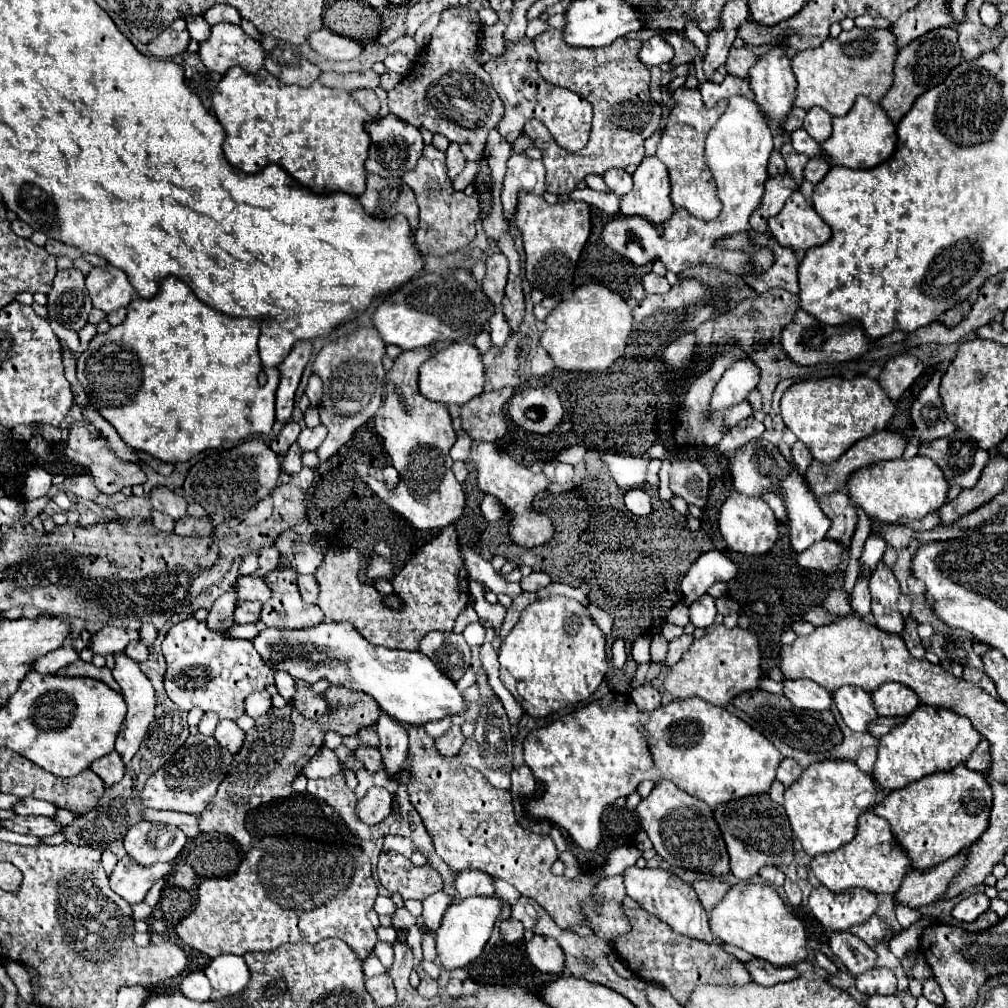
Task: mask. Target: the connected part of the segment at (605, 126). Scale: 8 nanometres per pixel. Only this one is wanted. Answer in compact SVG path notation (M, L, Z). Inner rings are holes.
M548 29L536 37L534 45L538 51L540 75L556 87L564 87L582 95L594 107L590 141L578 153L566 153L566 149L554 141L550 131L538 119L530 119L524 125L524 133L534 139L536 147L544 155L542 161L546 167L546 189L556 195L570 195L590 173L600 175L608 169L624 169L630 163L638 165L644 159L644 141L658 129L662 115L662 107L654 103L648 93L650 69L638 61L638 49L642 47L642 41L622 37L606 49L574 49L564 43L560 29Z

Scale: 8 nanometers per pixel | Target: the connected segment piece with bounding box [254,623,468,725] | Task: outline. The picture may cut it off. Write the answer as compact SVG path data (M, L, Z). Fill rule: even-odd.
M322 623L310 629L262 629L260 635L254 639L254 647L270 667L286 671L292 677L304 679L308 683L316 683L320 677L326 677L330 683L372 695L378 701L380 709L402 725L426 725L430 721L440 721L444 717L462 715L468 711L468 703L464 695L458 691L456 683L450 677L446 677L424 653L370 645L348 623Z

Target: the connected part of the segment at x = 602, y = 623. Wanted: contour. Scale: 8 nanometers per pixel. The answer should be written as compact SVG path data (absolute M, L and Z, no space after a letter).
M591 603L588 606L588 611L592 619L604 633L604 637L607 640L612 631L612 625L613 625L612 617L610 617L608 613L606 613L605 611L603 611L602 609L598 608L597 606Z

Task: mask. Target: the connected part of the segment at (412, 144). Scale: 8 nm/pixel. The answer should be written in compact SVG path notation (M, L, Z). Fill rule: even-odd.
M388 113L384 117L368 121L364 127L370 135L370 153L368 153L368 159L364 165L368 173L376 173L380 177L402 177L410 169L414 169L414 165L416 165L416 161L424 149L422 135L414 125Z

